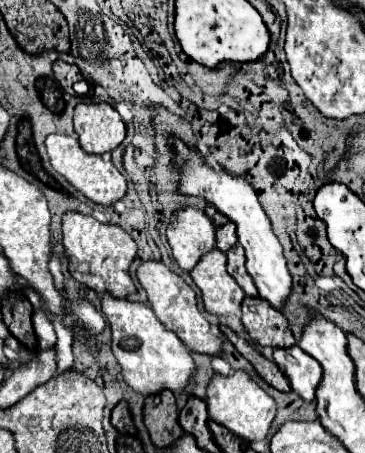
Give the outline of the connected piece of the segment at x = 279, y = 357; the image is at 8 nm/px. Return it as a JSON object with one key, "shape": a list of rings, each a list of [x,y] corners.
{"shape":[[[298,345],[274,349],[274,363],[282,369],[294,393],[298,393],[306,403],[314,401],[314,391],[322,377],[322,367],[316,359],[304,353]]]}

